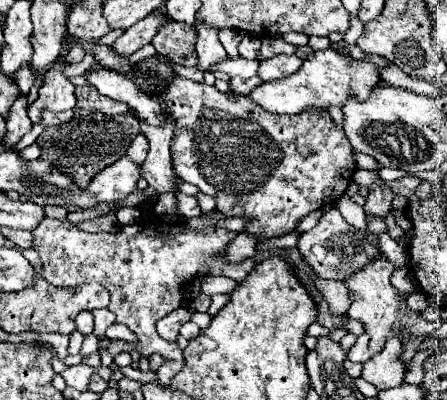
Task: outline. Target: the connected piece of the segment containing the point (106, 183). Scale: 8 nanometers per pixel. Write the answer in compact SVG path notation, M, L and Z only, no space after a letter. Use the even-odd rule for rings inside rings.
M126 155L120 157L112 167L100 171L88 185L88 189L100 201L122 201L132 191L136 191L136 183L140 179L140 165L128 159Z

